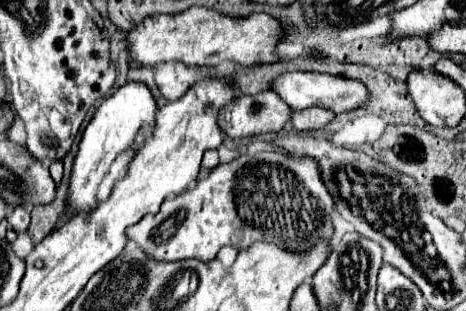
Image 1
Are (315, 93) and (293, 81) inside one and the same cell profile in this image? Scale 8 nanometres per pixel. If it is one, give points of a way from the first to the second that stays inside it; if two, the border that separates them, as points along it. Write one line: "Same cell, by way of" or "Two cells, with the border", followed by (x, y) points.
Same cell, by way of (306, 81)

